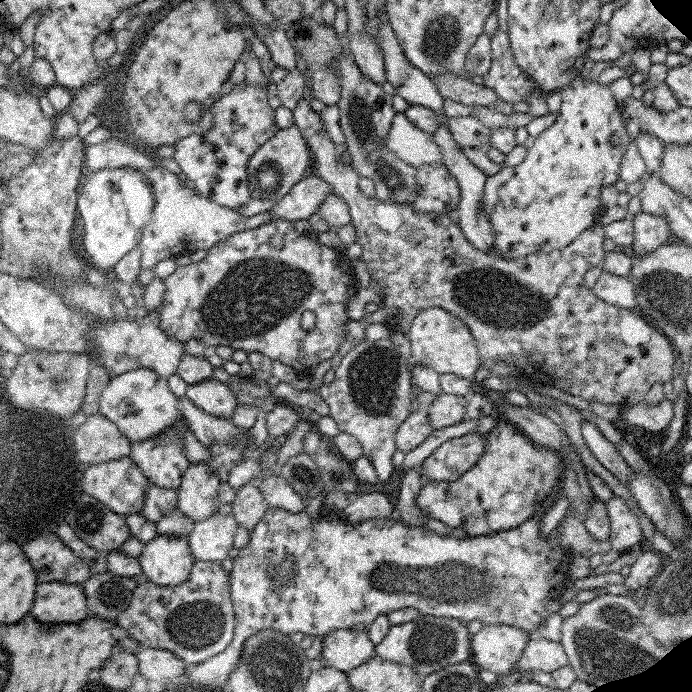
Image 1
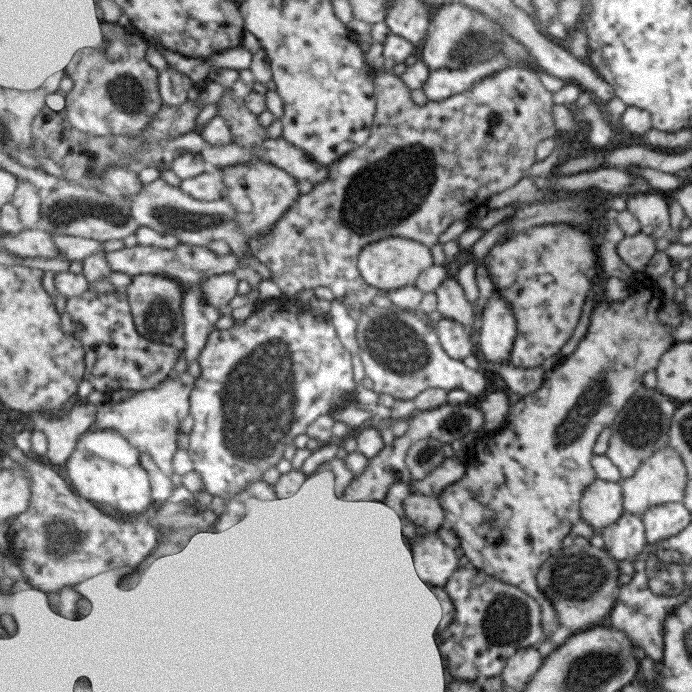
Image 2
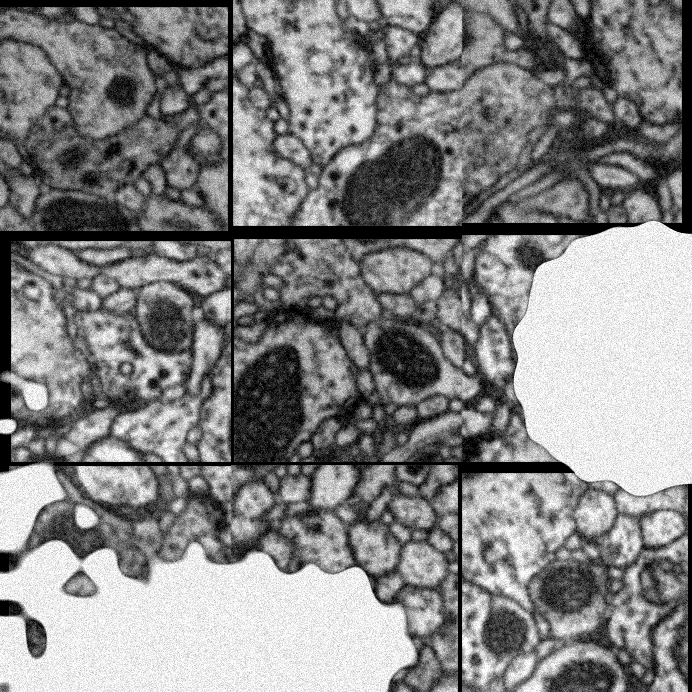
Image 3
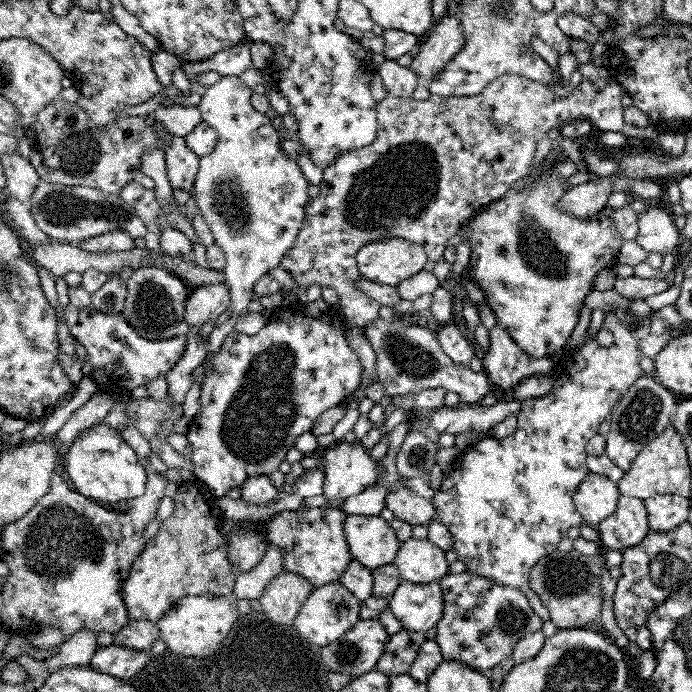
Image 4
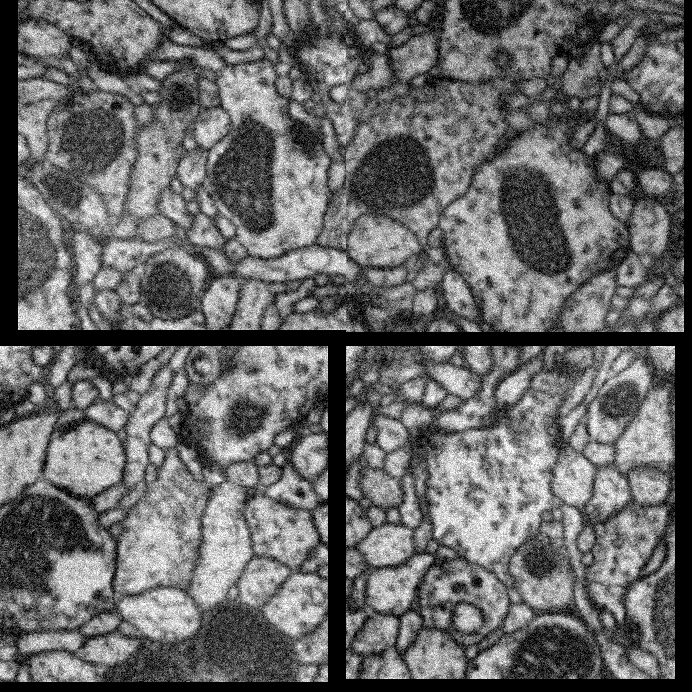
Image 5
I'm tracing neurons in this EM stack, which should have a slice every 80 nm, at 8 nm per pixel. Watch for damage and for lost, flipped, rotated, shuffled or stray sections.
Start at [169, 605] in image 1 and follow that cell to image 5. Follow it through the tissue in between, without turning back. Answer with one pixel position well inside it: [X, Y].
[448, 584]

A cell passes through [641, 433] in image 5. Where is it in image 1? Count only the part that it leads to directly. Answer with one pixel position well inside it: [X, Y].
[395, 686]

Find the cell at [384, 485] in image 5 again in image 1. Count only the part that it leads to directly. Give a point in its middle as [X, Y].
[249, 509]

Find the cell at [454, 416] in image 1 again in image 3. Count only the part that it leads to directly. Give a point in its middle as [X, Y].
[453, 311]

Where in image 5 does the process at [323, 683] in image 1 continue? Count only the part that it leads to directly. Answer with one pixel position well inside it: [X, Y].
[611, 492]

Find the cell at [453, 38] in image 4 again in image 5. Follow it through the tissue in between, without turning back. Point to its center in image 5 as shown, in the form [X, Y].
[419, 56]

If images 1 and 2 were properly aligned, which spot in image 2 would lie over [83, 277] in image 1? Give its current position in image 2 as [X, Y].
[149, 533]

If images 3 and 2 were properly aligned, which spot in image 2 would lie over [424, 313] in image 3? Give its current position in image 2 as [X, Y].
[421, 305]

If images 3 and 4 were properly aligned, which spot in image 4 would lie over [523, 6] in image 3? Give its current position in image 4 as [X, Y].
[534, 14]

